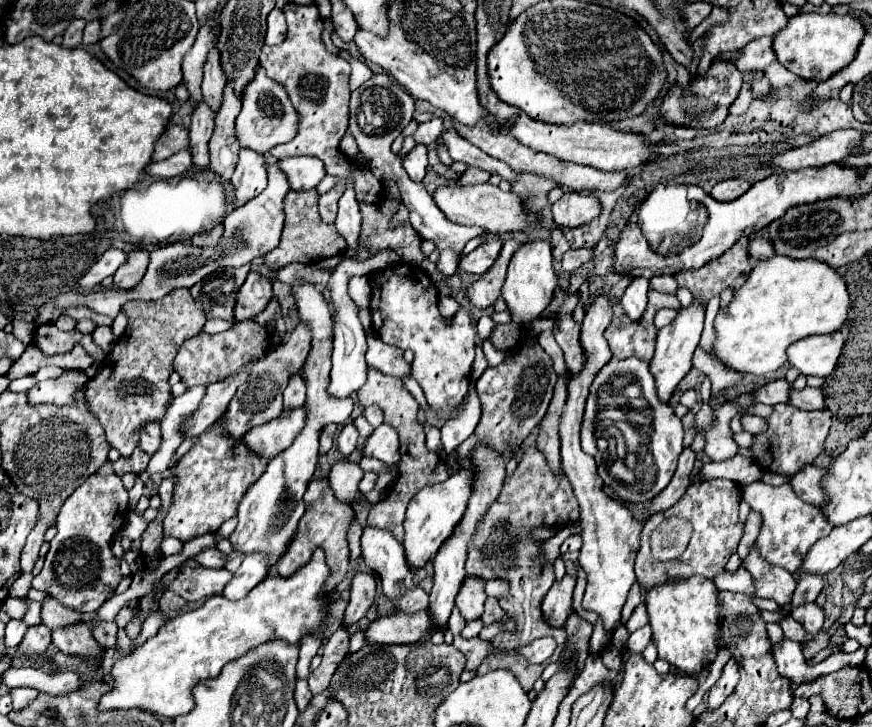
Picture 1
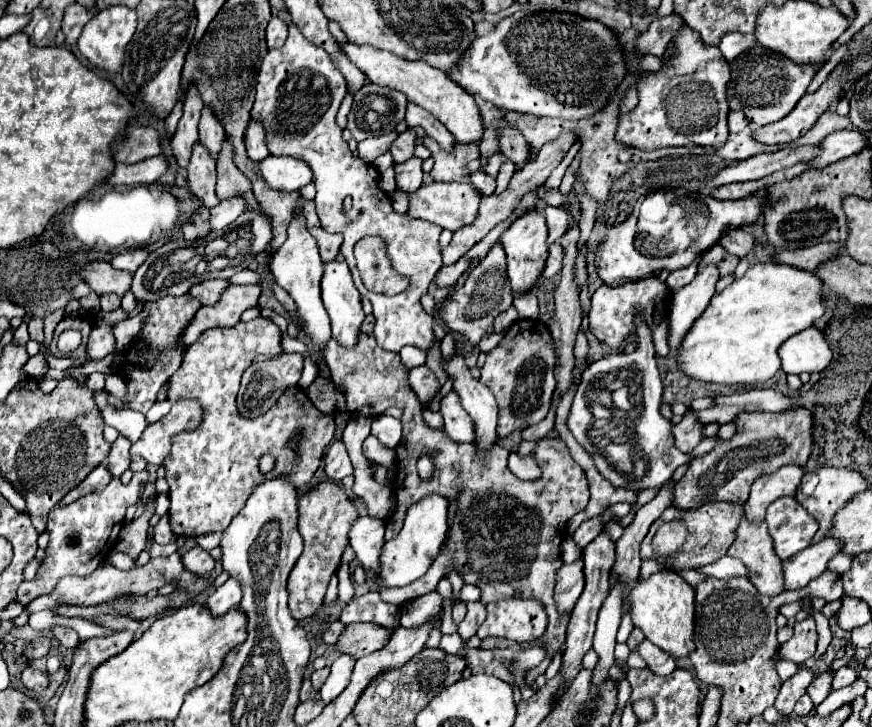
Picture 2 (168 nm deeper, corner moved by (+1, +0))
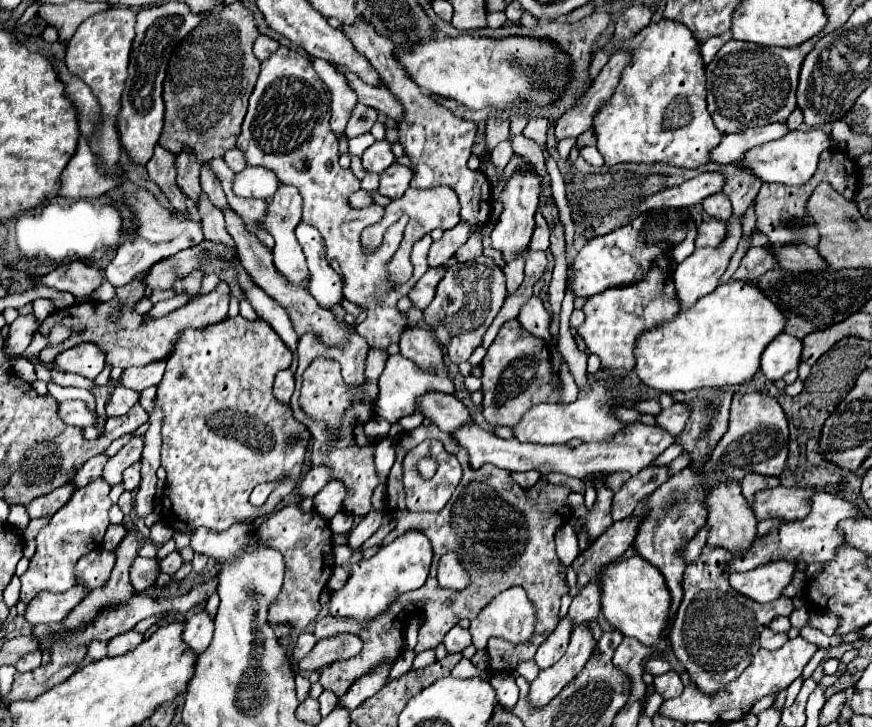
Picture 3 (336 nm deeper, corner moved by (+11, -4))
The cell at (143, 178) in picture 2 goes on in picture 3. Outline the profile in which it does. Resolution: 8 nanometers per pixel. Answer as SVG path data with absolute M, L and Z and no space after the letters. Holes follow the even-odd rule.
M80 135L78 149L62 171L62 185L58 195L68 199L94 199L114 189L116 185L118 181L114 181L114 177L106 177L100 171L96 155L90 151L88 141Z

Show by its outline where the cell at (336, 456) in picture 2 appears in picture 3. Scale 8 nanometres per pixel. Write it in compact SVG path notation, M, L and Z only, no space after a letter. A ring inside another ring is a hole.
M312 467L310 473L306 473L302 483L298 485L296 493L300 497L314 497L328 481L330 481L330 469L328 467Z

